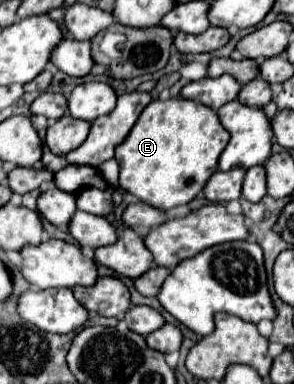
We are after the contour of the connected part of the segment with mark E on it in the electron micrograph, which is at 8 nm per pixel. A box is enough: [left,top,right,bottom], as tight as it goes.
[115,97,229,211]

